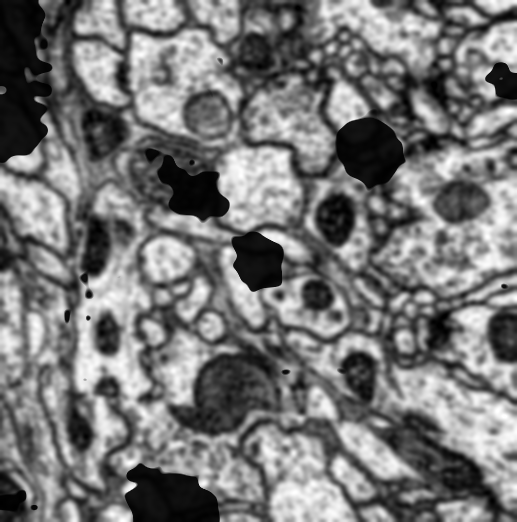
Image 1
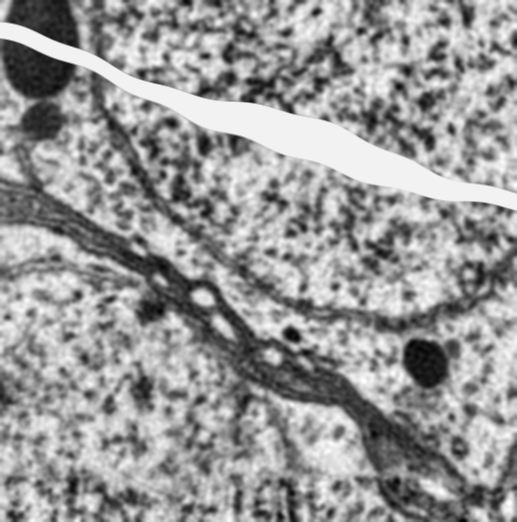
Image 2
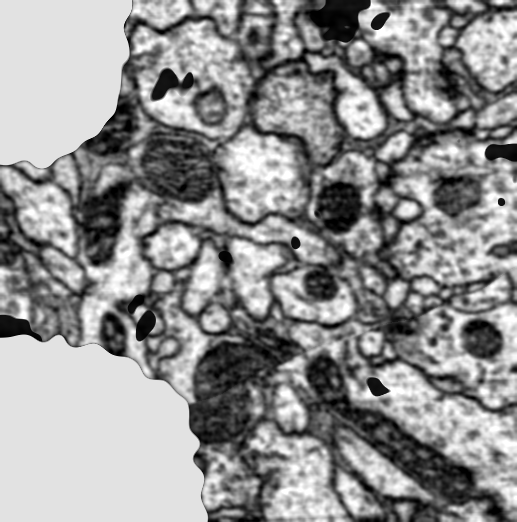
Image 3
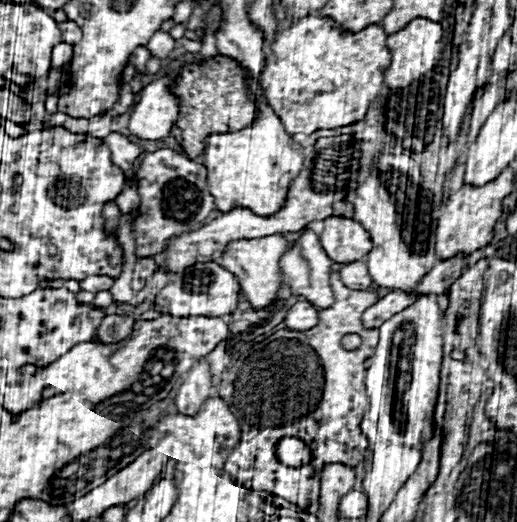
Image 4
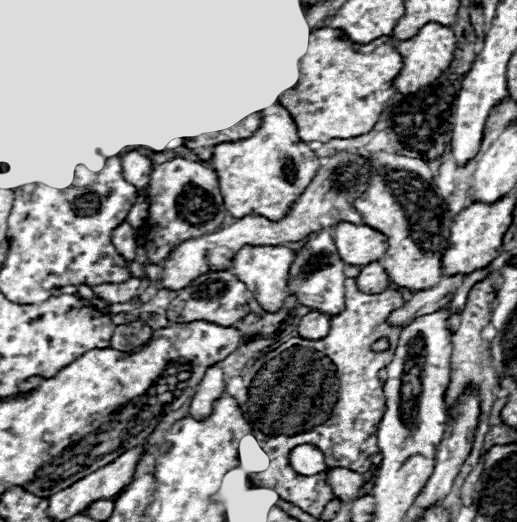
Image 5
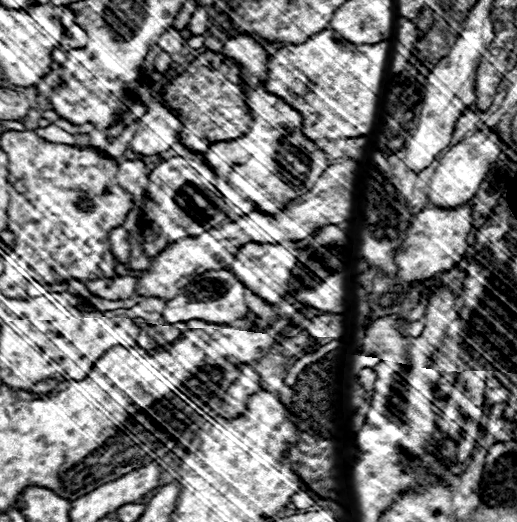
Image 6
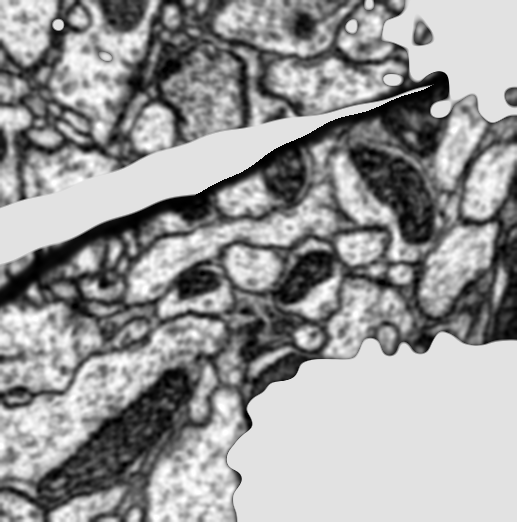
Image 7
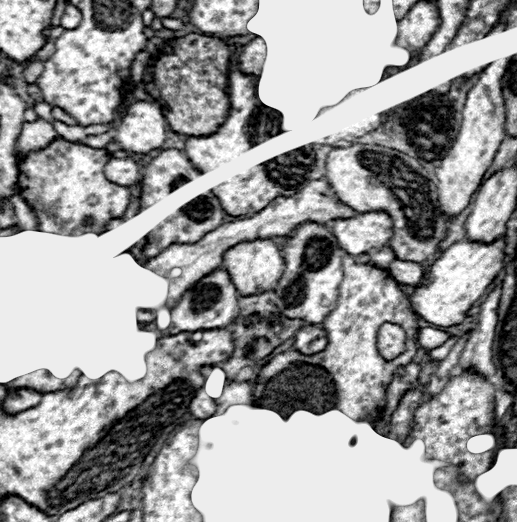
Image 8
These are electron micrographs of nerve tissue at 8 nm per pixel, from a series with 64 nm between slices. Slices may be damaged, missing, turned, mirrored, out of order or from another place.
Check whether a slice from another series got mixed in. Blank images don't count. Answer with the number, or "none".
2

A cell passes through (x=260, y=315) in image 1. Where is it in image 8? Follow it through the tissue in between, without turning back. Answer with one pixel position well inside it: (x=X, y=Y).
(x=252, y=268)

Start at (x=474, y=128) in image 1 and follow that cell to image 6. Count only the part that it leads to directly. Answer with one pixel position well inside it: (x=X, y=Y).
(x=2, y=104)

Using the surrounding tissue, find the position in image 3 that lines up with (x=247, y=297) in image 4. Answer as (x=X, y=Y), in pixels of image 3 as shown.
(x=271, y=300)

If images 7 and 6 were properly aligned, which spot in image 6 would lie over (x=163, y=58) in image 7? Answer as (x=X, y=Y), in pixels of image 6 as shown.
(x=161, y=71)

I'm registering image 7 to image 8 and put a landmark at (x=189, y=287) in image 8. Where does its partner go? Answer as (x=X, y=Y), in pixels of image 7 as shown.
(x=177, y=272)

